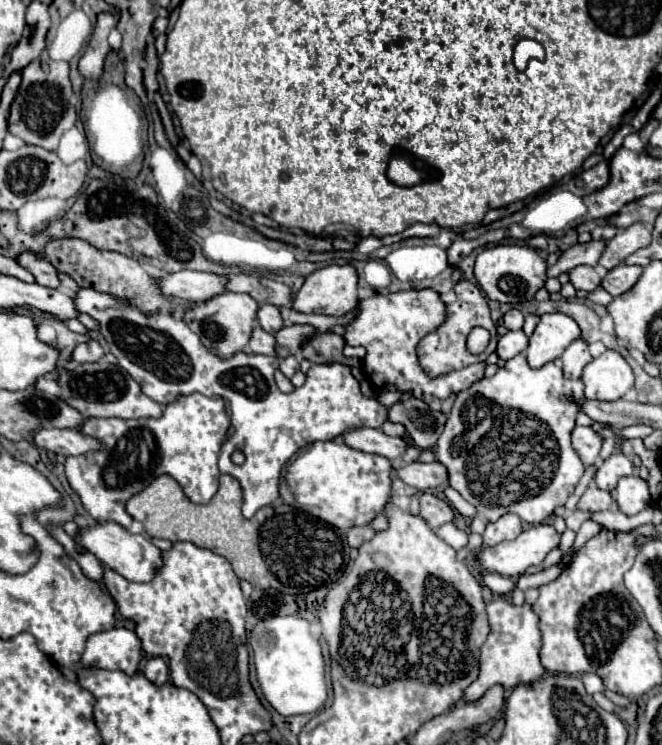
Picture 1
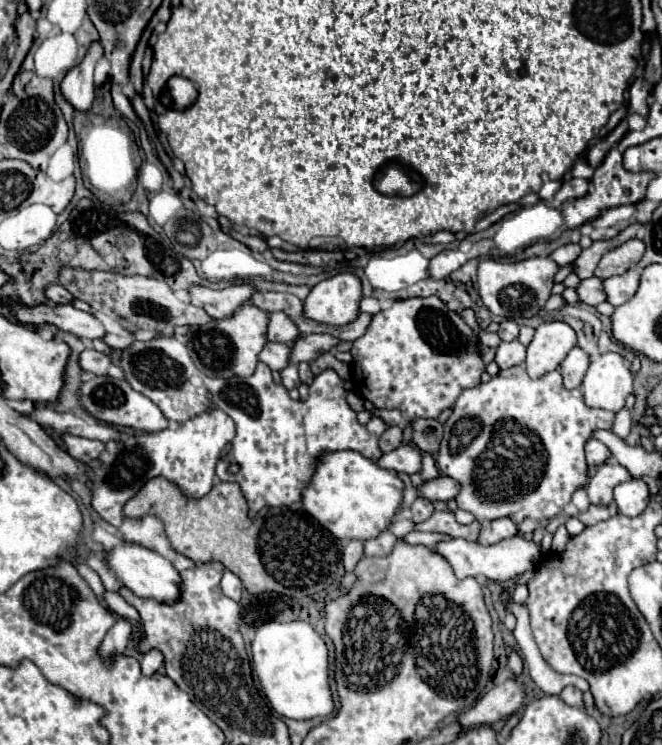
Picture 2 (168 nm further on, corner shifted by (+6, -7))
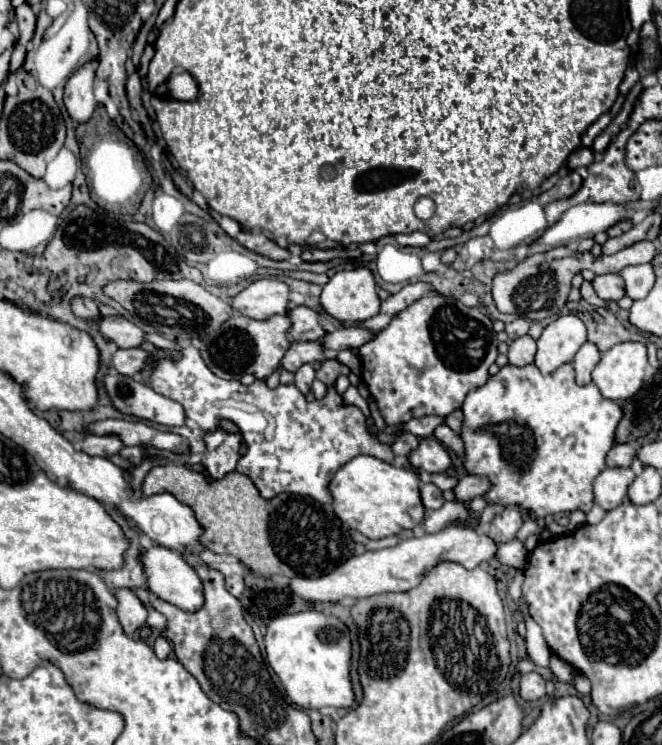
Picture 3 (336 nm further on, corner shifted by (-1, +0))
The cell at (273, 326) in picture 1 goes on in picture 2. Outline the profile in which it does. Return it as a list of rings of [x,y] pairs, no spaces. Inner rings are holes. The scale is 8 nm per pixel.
[[[269,313],[269,319],[271,319],[269,321],[269,331],[267,331],[269,341],[279,341],[279,343],[287,343],[287,345],[297,341],[299,329],[289,319],[287,313]]]

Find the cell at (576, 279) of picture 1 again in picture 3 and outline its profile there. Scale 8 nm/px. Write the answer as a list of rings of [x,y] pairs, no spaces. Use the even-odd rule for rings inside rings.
[[[618,274],[596,276],[592,286],[602,300],[620,300],[624,296],[624,280]]]

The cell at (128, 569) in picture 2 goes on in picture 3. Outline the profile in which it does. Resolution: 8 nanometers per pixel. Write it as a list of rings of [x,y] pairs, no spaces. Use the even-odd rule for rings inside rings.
[[[152,546],[144,552],[140,552],[140,562],[144,566],[144,574],[148,580],[148,590],[152,594],[156,594],[158,598],[182,608],[182,610],[198,610],[204,604],[204,596],[202,596],[202,582],[198,578],[198,574],[192,570],[192,566],[182,558],[180,552],[164,548],[164,546]]]

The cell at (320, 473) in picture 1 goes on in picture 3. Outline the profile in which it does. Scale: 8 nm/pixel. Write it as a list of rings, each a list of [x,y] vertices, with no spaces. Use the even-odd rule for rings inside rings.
[[[360,454],[346,462],[330,480],[334,514],[350,528],[368,538],[394,536],[404,528],[416,528],[424,518],[424,506],[418,490],[418,474],[412,468],[396,468],[374,456]]]

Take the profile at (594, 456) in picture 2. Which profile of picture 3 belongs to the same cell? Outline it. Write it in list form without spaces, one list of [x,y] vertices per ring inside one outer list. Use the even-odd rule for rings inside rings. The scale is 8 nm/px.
[[[614,444],[606,454],[606,466],[630,466],[636,458],[636,448],[632,444]]]

